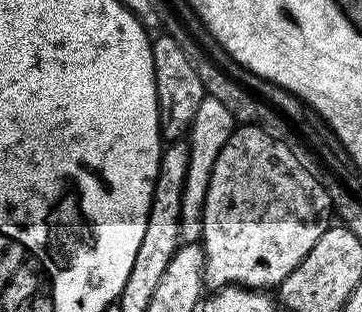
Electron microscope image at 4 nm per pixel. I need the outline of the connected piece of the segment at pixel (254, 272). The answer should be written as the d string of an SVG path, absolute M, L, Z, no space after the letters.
M239 125L236 126L235 132L229 137L229 141L225 145L225 149L221 149L221 153L217 153L217 161L213 165L213 173L209 177L209 189L205 193L205 201L203 202L203 234L201 236L201 246L203 248L203 286L211 291L219 291L223 287L249 287L252 289L275 289L278 288L281 281L285 281L285 277L289 277L289 273L293 273L293 269L297 269L297 265L301 265L301 261L305 261L305 257L309 253L309 249L313 249L313 245L317 245L317 241L321 237L321 233L325 233L329 224L333 219L333 210L330 197L327 196L327 190L324 187L324 180L313 177L308 169L305 169L299 160L298 154L293 150L290 151L281 140L275 135L270 135L267 131L262 131L264 128L259 125Z

